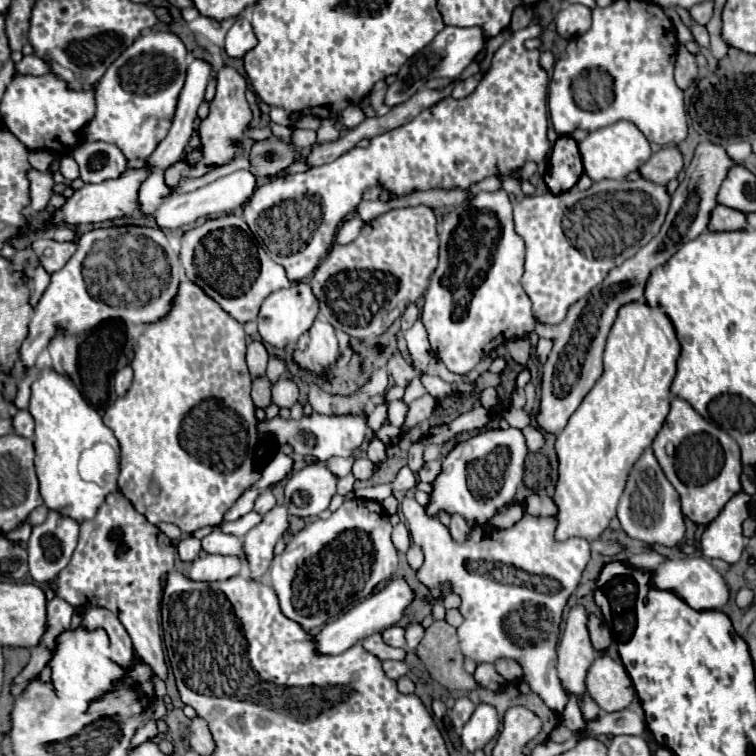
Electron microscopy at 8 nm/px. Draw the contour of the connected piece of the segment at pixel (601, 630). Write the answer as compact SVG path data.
M596 615L588 617L588 631L590 631L590 639L592 639L592 647L596 651L606 651L610 647L610 629L606 627L606 623L602 619L598 619Z

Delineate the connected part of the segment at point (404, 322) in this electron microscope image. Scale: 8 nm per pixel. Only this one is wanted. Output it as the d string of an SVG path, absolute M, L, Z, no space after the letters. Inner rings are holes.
M413 303L410 304L401 317L401 329L407 330L419 319L420 317L420 310L418 306Z

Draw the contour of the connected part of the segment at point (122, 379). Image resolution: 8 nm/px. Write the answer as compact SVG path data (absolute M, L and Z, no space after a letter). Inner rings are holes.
M124 367L122 371L116 373L116 395L118 397L124 397L126 391L130 389L130 383L132 383L132 369L130 367Z

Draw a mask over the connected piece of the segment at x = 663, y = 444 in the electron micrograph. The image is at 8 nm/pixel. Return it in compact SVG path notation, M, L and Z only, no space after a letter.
M680 397L672 399L670 413L652 443L652 451L666 479L678 491L684 515L698 525L708 525L714 521L724 505L742 491L742 461L738 443L724 429L718 429L712 423L704 421L692 409L692 405Z

